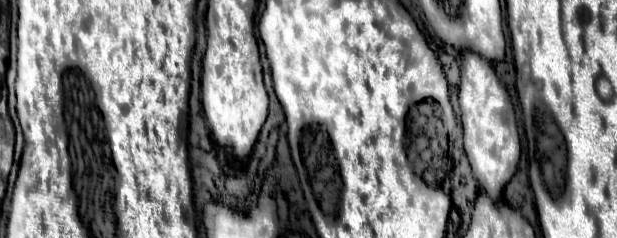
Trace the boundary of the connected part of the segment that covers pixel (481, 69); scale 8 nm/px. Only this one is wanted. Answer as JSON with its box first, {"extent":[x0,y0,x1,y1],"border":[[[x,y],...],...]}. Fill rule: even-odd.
{"extent":[459,52,521,202],"border":[[[475,52],[463,54],[461,66],[461,84],[459,84],[459,106],[461,106],[461,122],[463,122],[463,148],[471,166],[471,174],[493,202],[497,202],[513,178],[521,154],[519,132],[515,122],[515,110],[511,98],[495,76],[493,64],[483,60]]]}

